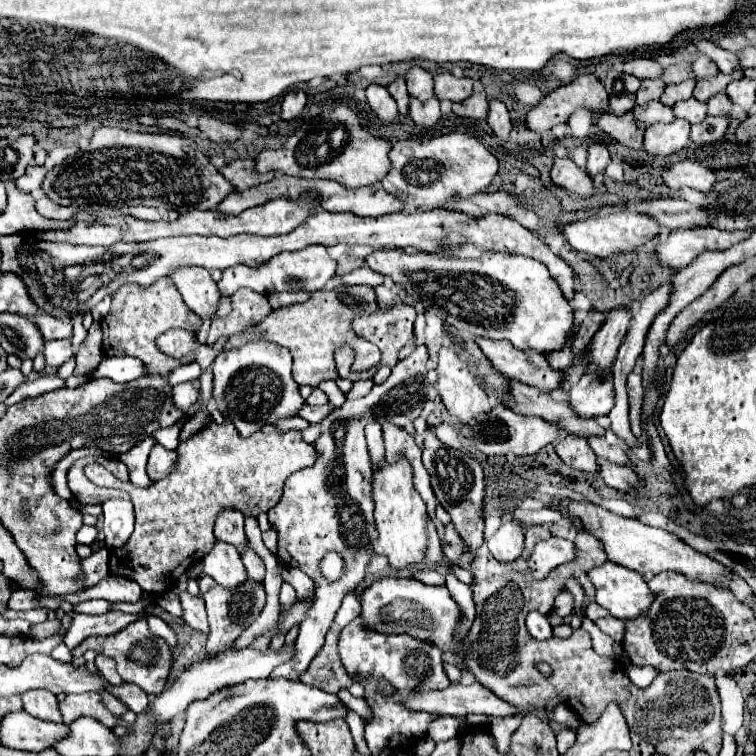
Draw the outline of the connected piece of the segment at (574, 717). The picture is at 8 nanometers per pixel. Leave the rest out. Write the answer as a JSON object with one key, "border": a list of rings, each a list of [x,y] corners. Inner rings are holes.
{"border":[[[560,704],[560,706],[556,708],[554,718],[556,718],[556,722],[560,722],[562,726],[572,726],[572,728],[578,728],[578,726],[582,724],[582,722],[580,722],[580,718],[578,718],[578,714],[576,714],[570,706],[566,706],[566,704]]]}

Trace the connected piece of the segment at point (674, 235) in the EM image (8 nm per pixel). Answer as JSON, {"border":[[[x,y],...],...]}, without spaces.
{"border":[[[696,228],[696,230],[672,230],[670,236],[656,248],[656,258],[662,266],[684,268],[704,250],[726,250],[740,240],[750,236],[752,228],[728,232],[718,228]]]}

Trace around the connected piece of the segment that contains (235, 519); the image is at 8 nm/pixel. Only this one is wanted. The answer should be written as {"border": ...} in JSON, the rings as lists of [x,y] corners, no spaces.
{"border":[[[234,510],[220,512],[214,526],[214,534],[218,540],[232,544],[240,554],[244,554],[246,536],[244,536],[244,516],[240,512],[234,512]]]}

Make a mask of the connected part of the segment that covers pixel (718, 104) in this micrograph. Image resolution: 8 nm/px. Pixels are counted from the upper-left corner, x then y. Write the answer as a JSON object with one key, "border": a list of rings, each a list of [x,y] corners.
{"border":[[[716,94],[708,100],[708,114],[710,116],[728,116],[732,110],[732,102],[726,94]]]}

